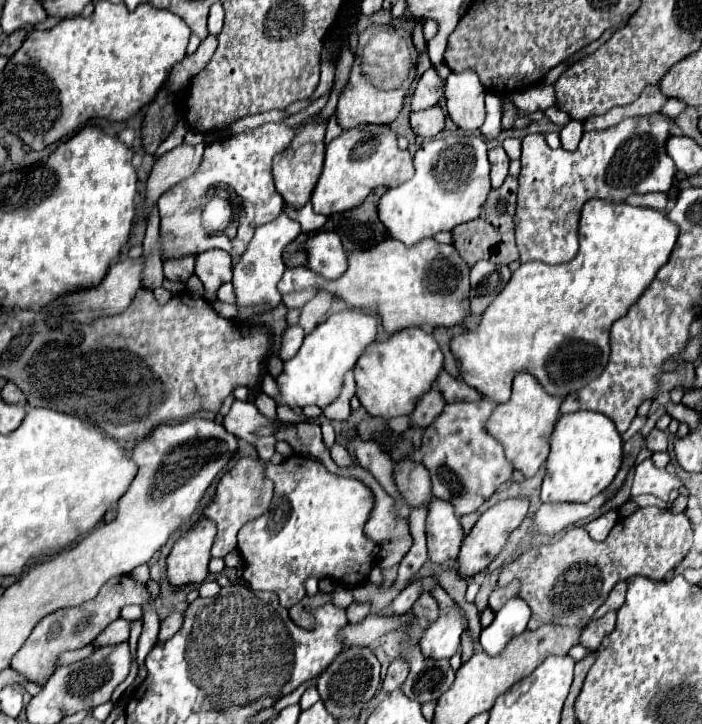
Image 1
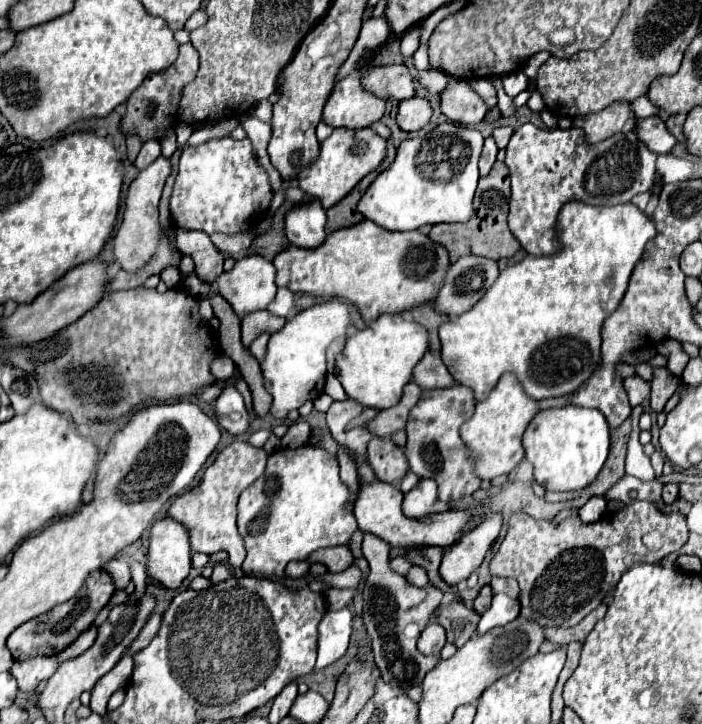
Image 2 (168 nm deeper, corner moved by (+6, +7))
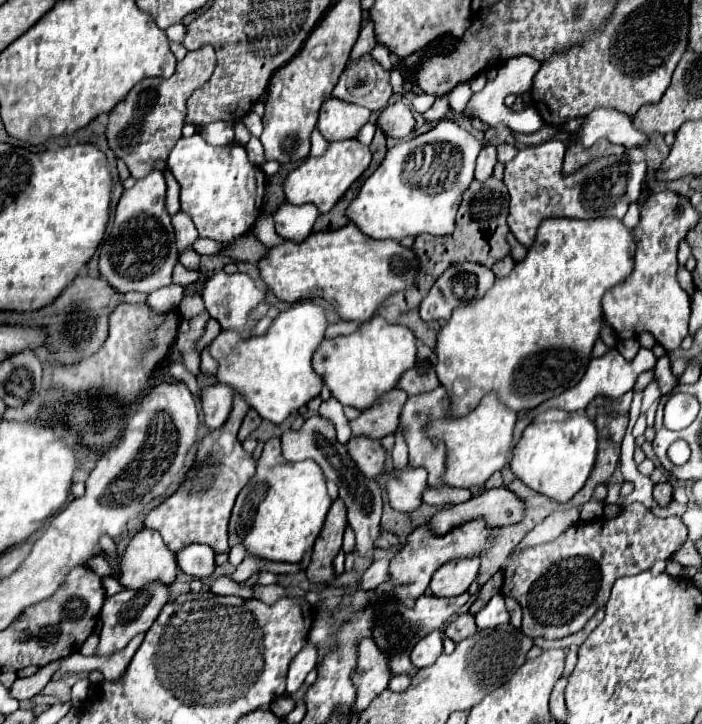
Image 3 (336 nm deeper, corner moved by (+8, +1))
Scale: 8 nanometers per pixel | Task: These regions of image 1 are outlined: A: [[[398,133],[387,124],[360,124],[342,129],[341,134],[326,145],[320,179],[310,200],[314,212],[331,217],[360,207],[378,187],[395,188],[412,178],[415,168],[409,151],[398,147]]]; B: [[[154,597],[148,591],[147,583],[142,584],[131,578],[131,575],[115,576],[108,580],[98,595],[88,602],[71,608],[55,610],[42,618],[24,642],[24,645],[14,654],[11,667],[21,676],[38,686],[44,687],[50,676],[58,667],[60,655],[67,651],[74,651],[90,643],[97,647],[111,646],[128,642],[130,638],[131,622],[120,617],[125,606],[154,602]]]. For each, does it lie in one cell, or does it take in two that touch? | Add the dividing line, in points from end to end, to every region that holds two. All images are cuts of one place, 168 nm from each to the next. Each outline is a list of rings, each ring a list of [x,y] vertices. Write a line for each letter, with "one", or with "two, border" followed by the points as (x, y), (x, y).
A: one
B: two, border (120, 618), (118, 617), (112, 621), (93, 642)

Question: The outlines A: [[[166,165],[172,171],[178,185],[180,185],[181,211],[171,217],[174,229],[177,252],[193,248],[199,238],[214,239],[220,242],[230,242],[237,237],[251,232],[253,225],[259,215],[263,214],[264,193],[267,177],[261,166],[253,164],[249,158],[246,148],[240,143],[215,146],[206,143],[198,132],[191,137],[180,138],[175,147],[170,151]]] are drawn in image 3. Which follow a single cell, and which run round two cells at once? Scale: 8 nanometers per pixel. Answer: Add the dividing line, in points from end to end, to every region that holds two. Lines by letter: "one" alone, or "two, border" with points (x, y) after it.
A: two, border (181, 211), (192, 221), (199, 237)

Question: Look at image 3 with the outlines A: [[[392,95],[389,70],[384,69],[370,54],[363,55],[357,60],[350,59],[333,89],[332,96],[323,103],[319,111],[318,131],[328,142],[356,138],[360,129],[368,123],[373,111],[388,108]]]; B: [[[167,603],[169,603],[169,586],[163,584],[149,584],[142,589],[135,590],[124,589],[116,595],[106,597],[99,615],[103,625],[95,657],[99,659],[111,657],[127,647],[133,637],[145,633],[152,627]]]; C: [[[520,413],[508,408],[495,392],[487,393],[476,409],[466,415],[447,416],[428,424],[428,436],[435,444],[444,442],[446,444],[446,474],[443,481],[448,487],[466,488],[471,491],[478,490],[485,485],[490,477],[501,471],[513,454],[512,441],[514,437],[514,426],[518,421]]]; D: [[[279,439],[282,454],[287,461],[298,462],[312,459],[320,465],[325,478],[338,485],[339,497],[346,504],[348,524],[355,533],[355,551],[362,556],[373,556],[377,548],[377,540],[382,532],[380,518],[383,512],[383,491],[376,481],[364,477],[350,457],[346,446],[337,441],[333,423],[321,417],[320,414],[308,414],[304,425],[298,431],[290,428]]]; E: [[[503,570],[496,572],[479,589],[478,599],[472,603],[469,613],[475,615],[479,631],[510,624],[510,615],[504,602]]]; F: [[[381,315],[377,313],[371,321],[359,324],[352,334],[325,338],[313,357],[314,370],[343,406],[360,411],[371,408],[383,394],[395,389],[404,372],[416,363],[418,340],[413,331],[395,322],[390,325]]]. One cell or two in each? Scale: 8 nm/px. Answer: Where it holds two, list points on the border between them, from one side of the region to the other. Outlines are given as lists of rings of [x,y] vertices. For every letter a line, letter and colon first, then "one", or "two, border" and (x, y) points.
A: two, border (332, 96), (360, 104), (371, 112)
B: one
C: one
D: one
E: two, border (501, 593), (498, 592), (475, 615)
F: one

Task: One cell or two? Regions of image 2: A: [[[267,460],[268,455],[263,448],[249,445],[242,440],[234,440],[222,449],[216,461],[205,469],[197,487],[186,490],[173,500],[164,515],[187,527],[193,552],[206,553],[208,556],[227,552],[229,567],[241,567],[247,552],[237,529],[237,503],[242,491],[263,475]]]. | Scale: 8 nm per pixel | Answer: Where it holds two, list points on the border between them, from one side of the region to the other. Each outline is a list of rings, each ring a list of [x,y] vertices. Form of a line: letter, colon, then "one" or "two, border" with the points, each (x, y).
A: one

